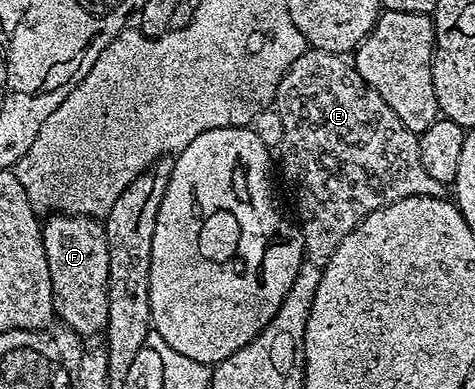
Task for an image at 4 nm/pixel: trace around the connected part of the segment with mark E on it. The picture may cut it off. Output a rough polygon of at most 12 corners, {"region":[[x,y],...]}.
{"region":[[309,47],[273,108],[306,260],[373,211],[446,198],[416,133]]}

